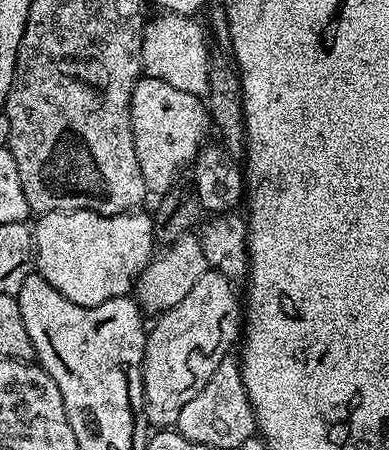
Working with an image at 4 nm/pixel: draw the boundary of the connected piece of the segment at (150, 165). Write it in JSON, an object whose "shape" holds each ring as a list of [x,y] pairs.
{"shape":[[[140,77],[131,93],[131,131],[141,177],[152,195],[162,196],[176,185],[179,173],[190,167],[204,149],[207,130],[212,129],[204,99],[197,94],[181,92],[165,80]]]}

